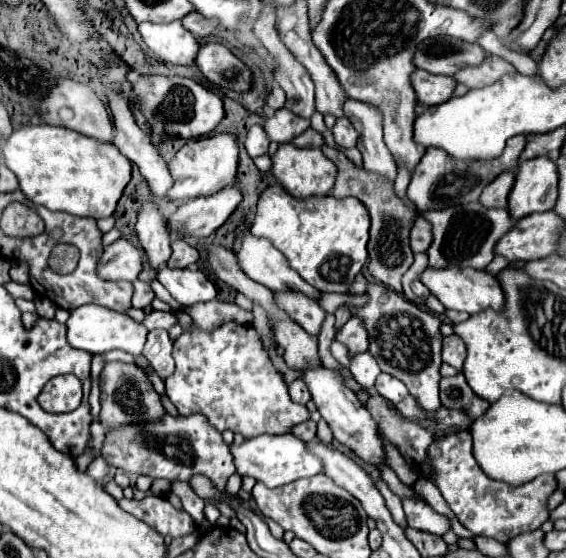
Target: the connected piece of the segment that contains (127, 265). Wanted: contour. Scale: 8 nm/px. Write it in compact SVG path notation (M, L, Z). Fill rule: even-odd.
M117 239L115 243L103 249L103 255L97 265L97 275L105 281L135 281L143 267L143 253L135 245L125 239Z

